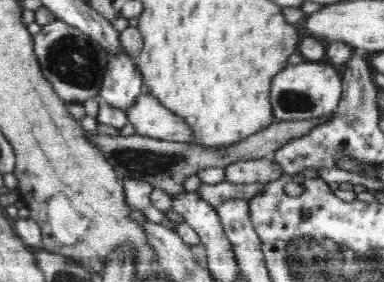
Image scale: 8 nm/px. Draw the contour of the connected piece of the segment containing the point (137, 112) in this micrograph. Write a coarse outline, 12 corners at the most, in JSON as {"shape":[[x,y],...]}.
{"shape":[[150,94],[124,110],[135,132],[192,142],[184,118]]}

